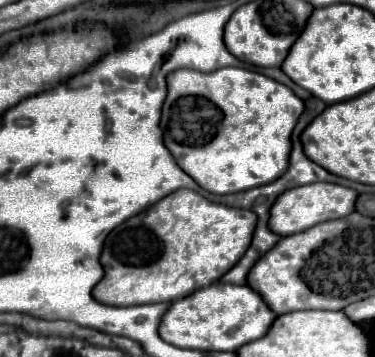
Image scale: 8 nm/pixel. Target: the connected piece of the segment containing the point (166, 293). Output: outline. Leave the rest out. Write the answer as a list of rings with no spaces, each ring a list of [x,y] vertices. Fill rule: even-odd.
[[[191,189],[173,191],[109,233],[101,253],[105,277],[93,289],[93,297],[119,307],[183,299],[235,267],[253,241],[255,225],[257,215],[249,209],[213,203]]]

